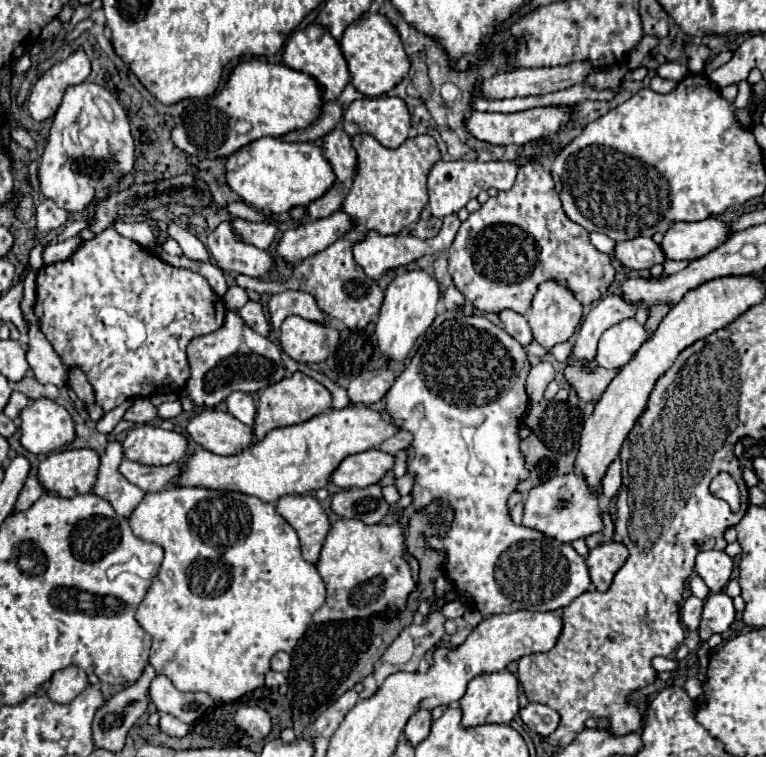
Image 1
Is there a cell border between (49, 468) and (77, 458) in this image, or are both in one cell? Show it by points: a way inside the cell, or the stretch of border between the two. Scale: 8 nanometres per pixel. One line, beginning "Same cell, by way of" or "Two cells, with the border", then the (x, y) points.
Same cell, by way of (67, 456)

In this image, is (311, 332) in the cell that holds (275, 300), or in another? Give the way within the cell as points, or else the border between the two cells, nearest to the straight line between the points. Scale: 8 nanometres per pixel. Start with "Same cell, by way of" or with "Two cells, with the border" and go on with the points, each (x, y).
Two cells, with the border (279, 334), (284, 321), (292, 315), (299, 315), (304, 319), (320, 323), (328, 321)

